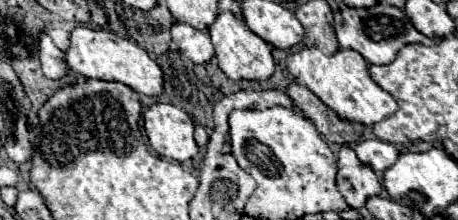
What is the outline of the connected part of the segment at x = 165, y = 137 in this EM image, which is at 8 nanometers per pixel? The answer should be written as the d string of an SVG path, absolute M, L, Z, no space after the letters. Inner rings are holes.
M152 104L144 112L144 128L150 146L164 158L184 162L198 154L194 122L184 110L172 104Z

